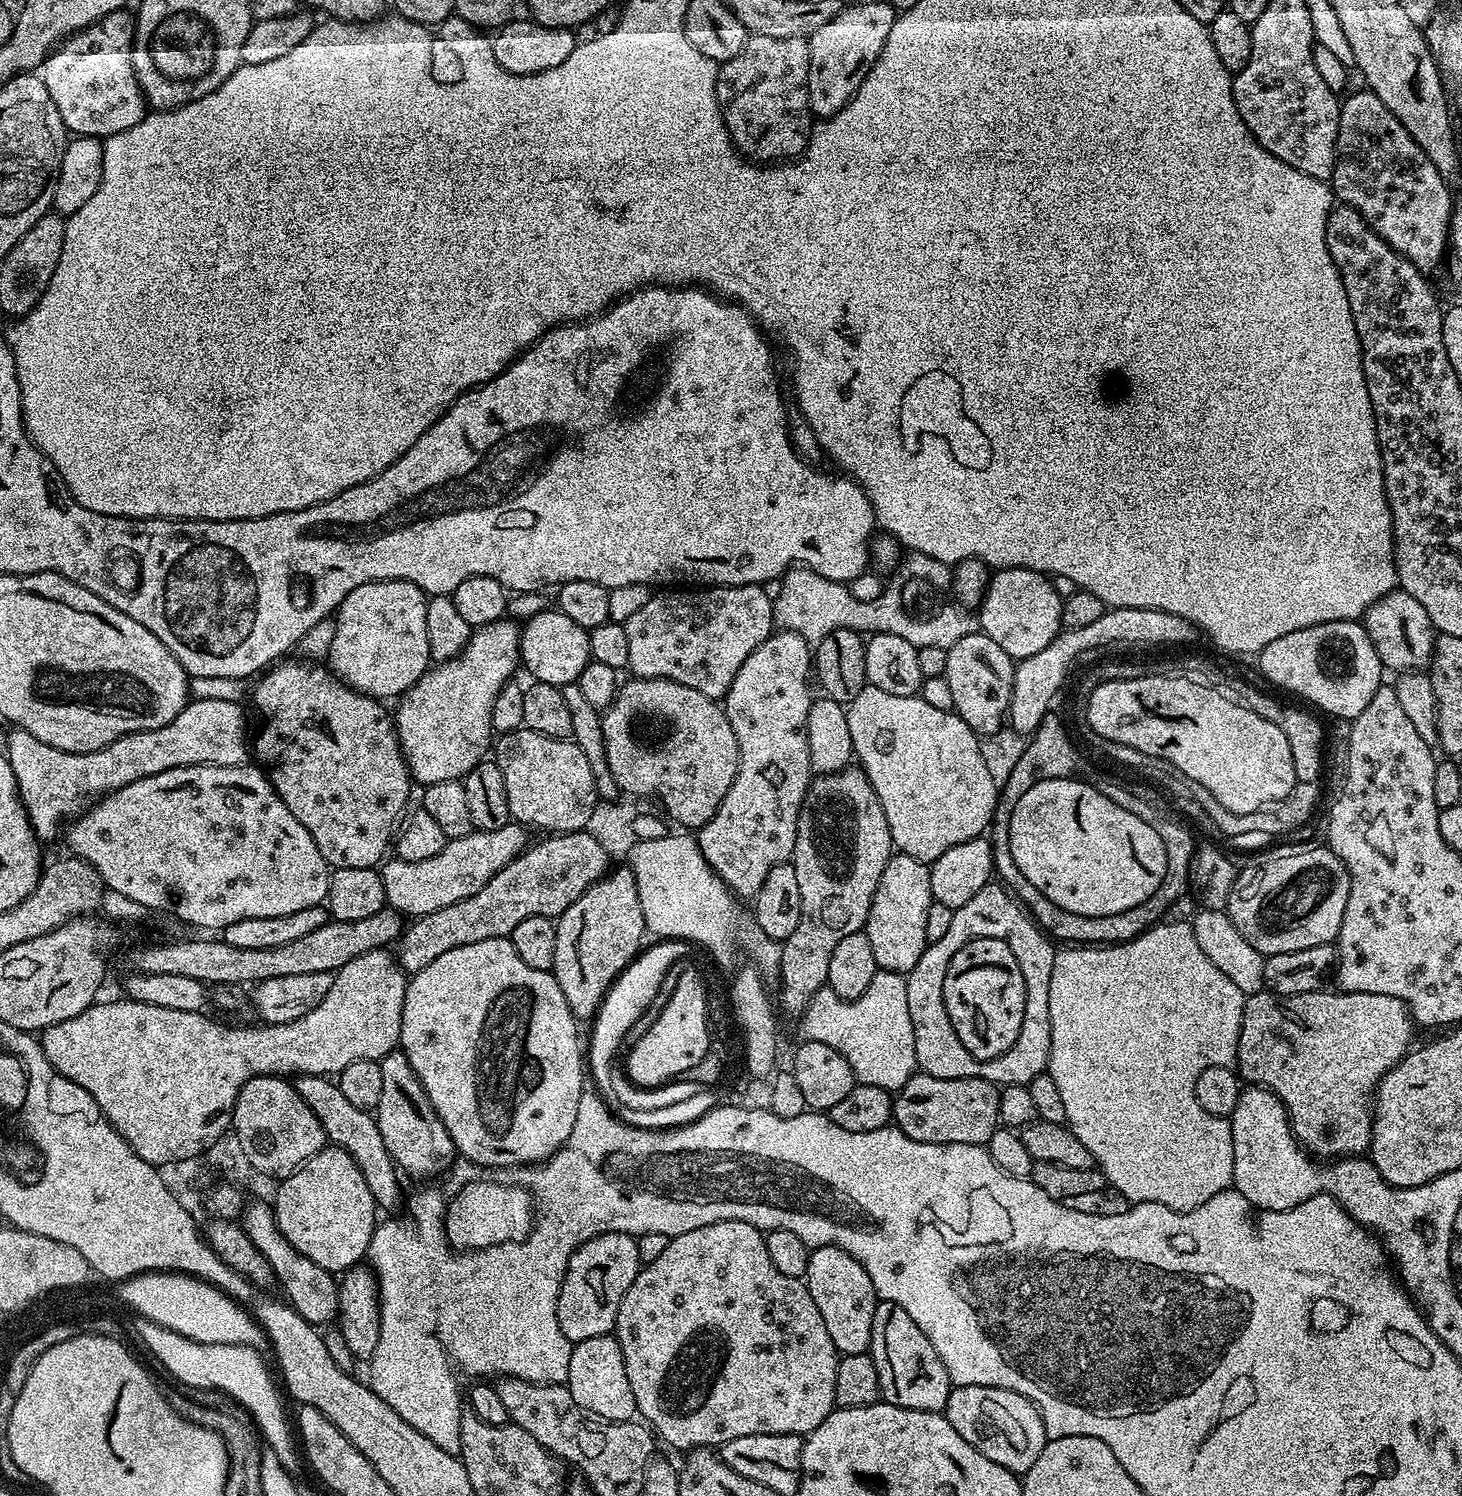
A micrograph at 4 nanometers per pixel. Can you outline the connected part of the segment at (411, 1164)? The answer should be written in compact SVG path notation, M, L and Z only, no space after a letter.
M402 1050L386 1054L379 1061L382 1070L382 1098L378 1098L374 1117L390 1158L401 1173L443 1177L451 1169L458 1153L446 1126L442 1126L434 1106L430 1106L430 1098L418 1074L414 1074Z

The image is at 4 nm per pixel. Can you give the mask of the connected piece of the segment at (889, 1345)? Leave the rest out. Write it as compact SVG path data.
M889 1300L877 1303L870 1355L874 1366L878 1366L880 1395L887 1403L910 1410L943 1413L954 1387L952 1379L948 1377L946 1366L942 1366L942 1358L938 1358L938 1350L934 1350L930 1338L918 1330L918 1322L914 1322L902 1306Z

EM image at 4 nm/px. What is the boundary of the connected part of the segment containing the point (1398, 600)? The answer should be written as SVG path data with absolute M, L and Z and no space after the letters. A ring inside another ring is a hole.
M1403 590L1388 592L1368 607L1362 617L1362 623L1370 634L1370 642L1374 642L1374 650L1378 650L1378 658L1385 669L1397 668L1395 671L1403 674L1424 670L1431 665L1434 629L1430 614L1426 614L1423 606L1415 598L1410 598L1410 594Z

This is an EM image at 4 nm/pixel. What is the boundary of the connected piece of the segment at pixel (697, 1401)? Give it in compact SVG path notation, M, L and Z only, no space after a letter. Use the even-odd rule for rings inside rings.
M719 1220L710 1226L698 1226L698 1230L689 1230L686 1234L671 1237L661 1256L641 1267L630 1290L626 1290L622 1298L622 1306L618 1306L614 1335L622 1346L626 1378L630 1378L630 1388L634 1390L636 1411L641 1417L645 1416L643 1419L651 1425L655 1435L659 1439L661 1436L672 1448L691 1450L719 1446L734 1438L746 1438L746 1434L794 1434L804 1438L818 1426L822 1426L824 1419L836 1408L834 1378L838 1353L834 1342L830 1342L826 1322L822 1322L822 1314L818 1314L818 1306L814 1306L814 1298L810 1298L807 1283L790 1274L781 1274L776 1269L766 1251L764 1238L765 1233L759 1228L741 1220Z

